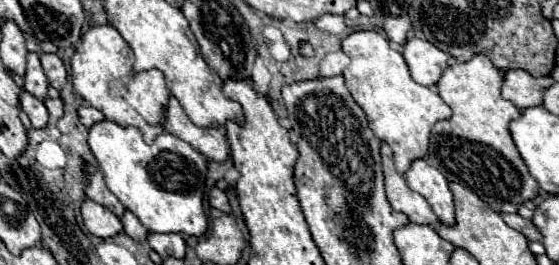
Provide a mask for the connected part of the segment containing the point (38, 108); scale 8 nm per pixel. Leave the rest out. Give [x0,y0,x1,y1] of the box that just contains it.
[19,91,49,129]

